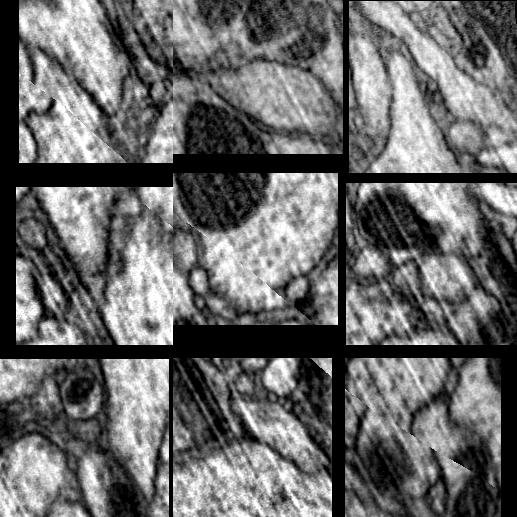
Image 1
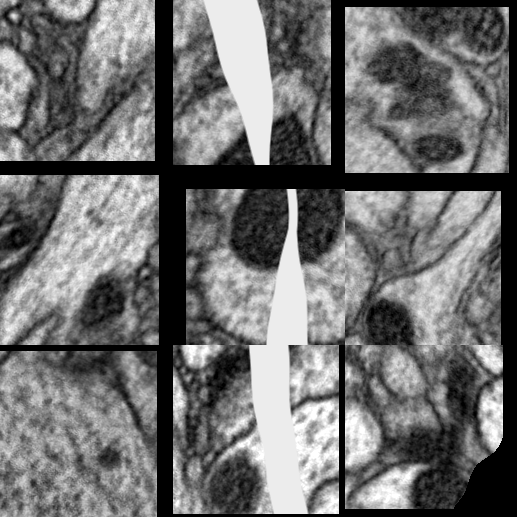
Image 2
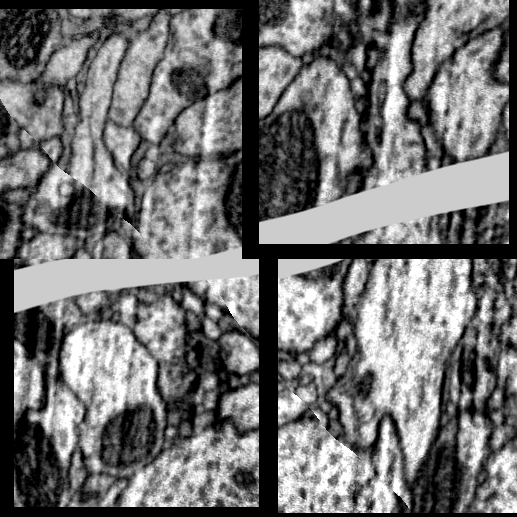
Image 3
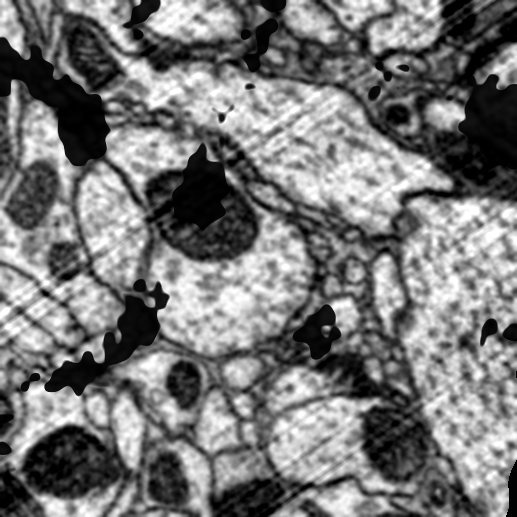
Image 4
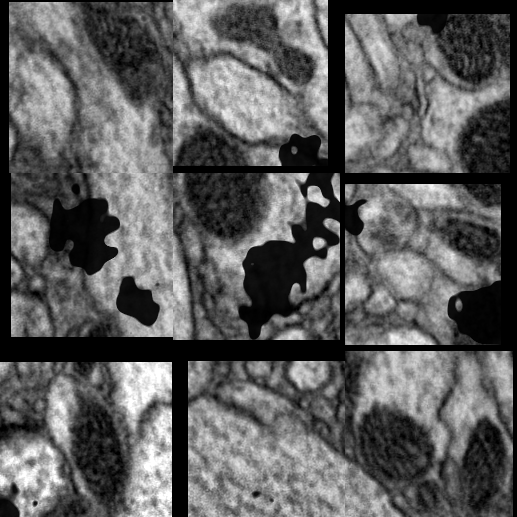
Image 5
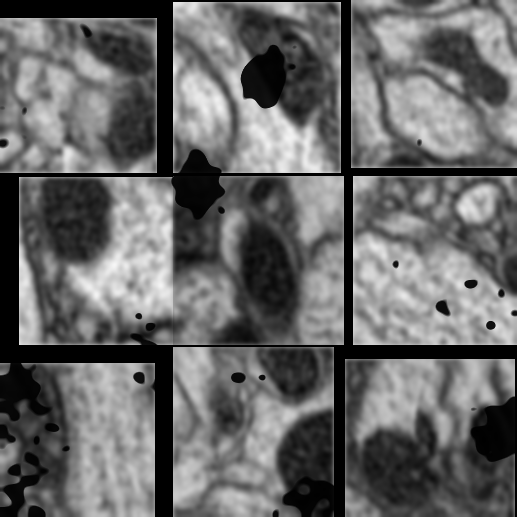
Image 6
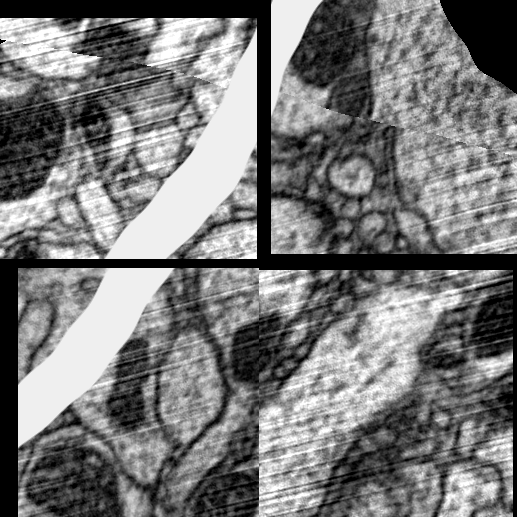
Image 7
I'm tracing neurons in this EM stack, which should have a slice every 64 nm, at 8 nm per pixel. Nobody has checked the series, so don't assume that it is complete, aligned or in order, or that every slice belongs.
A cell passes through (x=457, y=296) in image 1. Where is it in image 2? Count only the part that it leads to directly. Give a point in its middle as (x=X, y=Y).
(x=401, y=372)

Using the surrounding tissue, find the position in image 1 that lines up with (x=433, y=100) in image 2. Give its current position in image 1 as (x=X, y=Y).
(x=275, y=11)

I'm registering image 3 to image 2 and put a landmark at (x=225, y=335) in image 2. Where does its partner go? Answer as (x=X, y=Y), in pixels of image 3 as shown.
(x=283, y=355)

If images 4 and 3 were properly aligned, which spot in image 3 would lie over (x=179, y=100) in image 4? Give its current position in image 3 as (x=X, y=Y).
(x=382, y=114)

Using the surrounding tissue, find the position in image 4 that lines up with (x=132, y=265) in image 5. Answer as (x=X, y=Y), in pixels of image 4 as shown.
(x=311, y=131)

